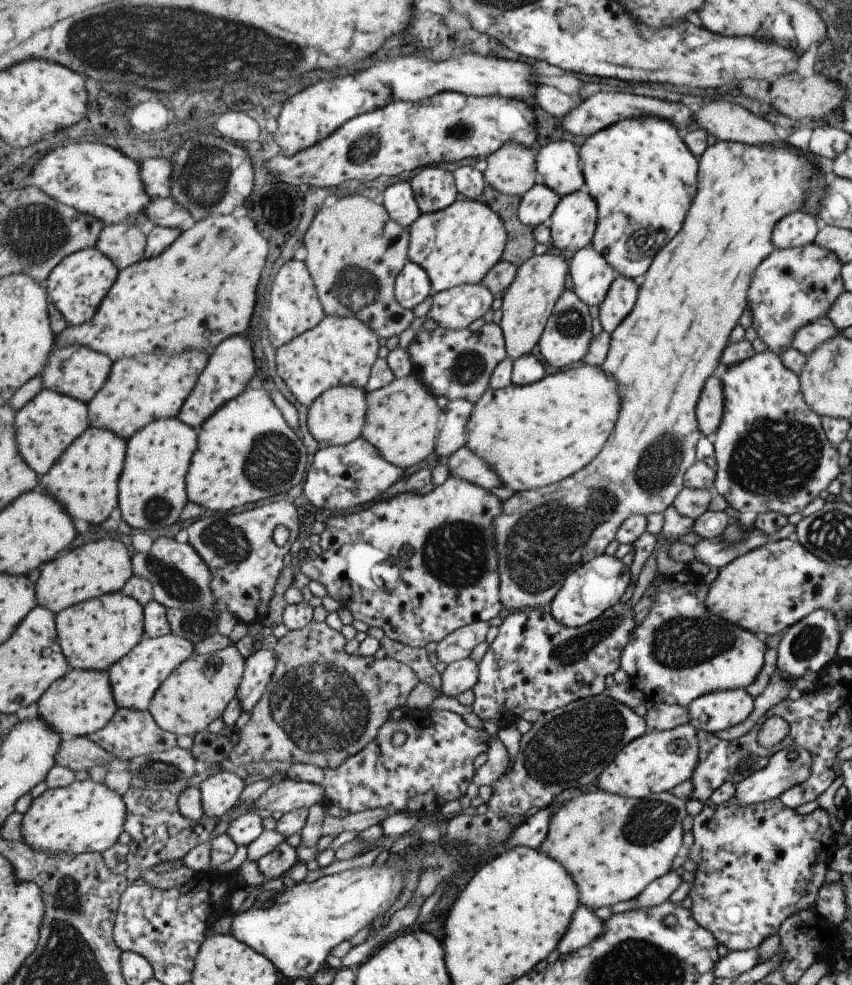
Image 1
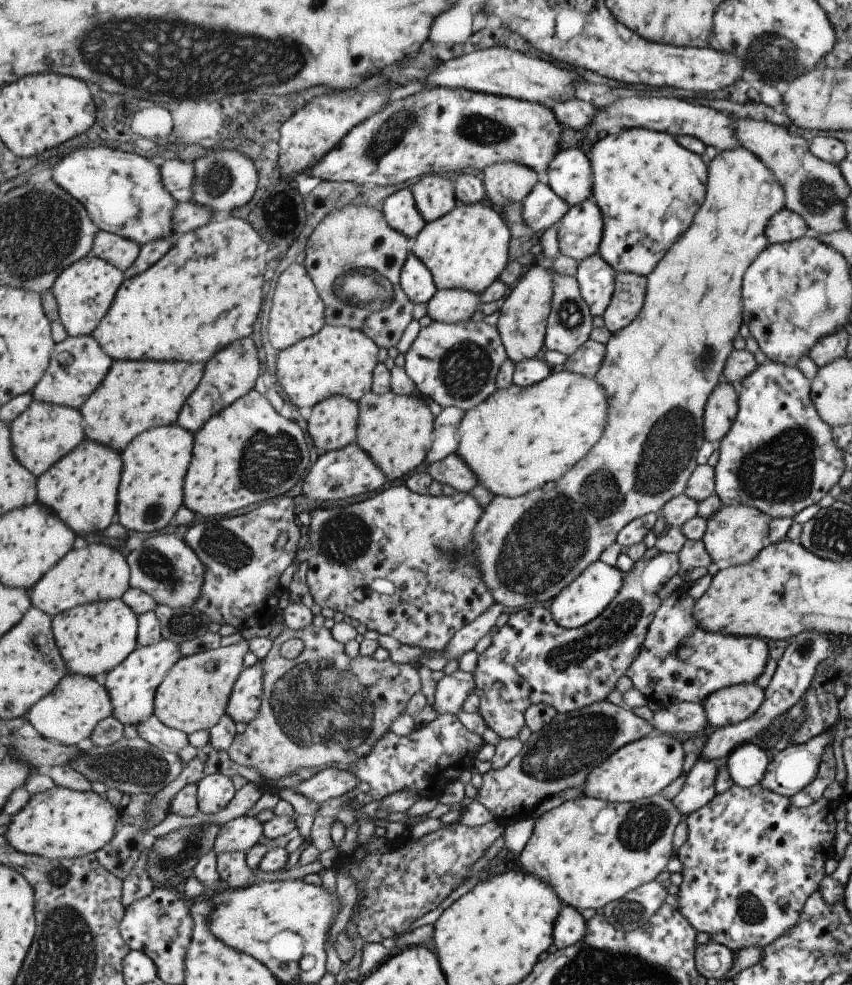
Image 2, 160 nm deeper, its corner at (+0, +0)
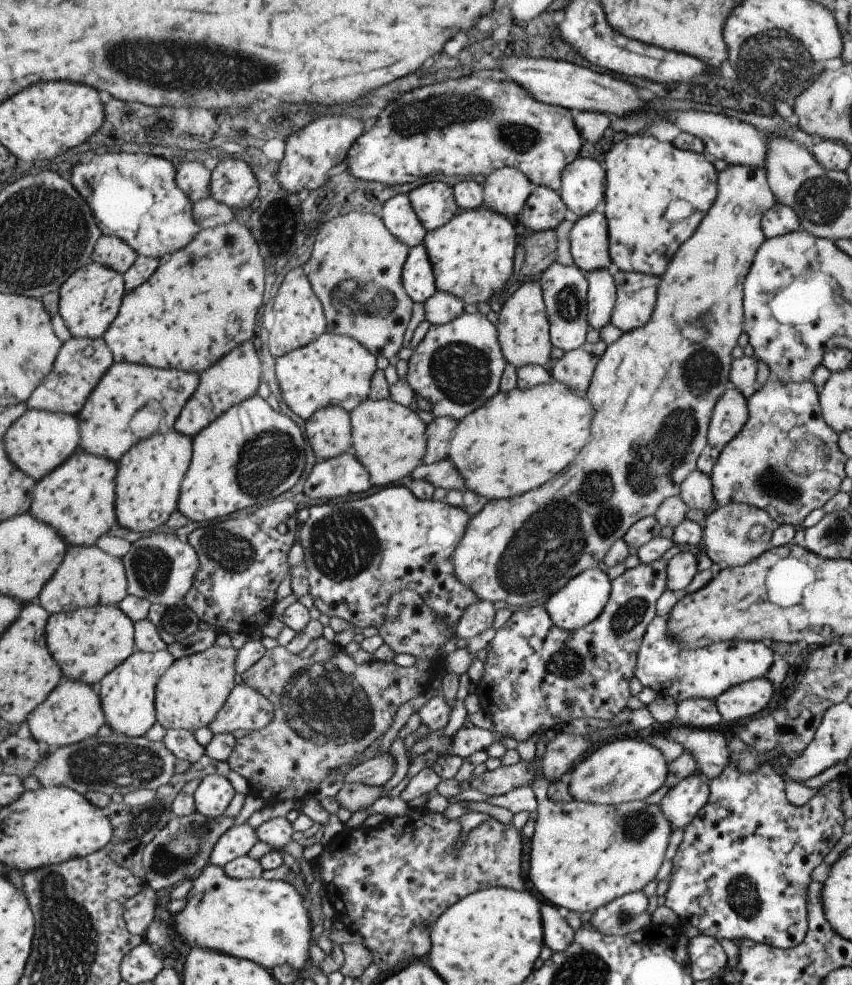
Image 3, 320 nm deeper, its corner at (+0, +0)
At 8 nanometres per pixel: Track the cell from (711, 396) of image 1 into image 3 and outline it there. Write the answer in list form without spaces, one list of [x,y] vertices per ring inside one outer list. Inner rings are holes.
[[[728,386],[717,400],[717,412],[713,412],[713,428],[709,428],[709,447],[717,449],[720,452],[729,440],[741,430],[743,424],[747,421],[747,408],[745,398],[741,392],[734,387]]]

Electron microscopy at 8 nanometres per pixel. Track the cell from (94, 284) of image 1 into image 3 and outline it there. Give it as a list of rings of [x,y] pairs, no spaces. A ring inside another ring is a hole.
[[[91,262],[80,268],[59,291],[60,316],[72,337],[102,338],[120,314],[127,294],[126,278],[116,269]]]

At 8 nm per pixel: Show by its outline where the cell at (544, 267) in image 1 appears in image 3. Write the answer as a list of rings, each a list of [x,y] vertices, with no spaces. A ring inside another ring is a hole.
[[[520,280],[503,301],[499,313],[500,344],[508,363],[517,369],[528,365],[550,367],[553,352],[551,321],[548,317],[542,286],[537,281]]]

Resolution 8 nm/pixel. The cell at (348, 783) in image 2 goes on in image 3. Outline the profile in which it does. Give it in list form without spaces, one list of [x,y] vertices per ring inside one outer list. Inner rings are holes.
[[[387,751],[349,770],[343,778],[343,784],[360,783],[370,787],[382,787],[395,776],[395,772],[397,772],[397,758]]]

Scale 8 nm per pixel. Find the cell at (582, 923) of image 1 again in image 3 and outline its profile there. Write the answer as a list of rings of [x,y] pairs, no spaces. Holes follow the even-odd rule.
[[[544,903],[545,943],[553,953],[563,952],[571,947],[578,930],[573,930],[565,918],[565,911],[559,906]]]

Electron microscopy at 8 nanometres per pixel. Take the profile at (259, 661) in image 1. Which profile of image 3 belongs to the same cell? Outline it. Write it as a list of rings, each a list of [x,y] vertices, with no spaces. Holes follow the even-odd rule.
[[[242,682],[233,688],[228,703],[209,724],[209,728],[214,735],[239,729],[247,732],[261,730],[273,722],[273,716],[273,704],[261,692]]]

